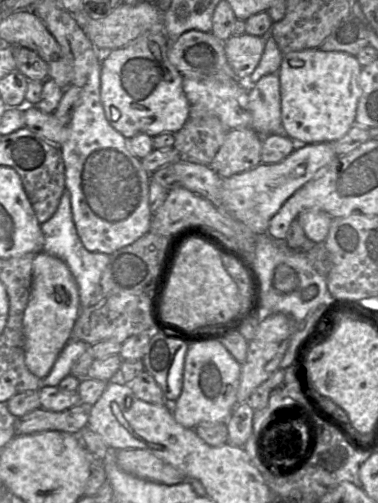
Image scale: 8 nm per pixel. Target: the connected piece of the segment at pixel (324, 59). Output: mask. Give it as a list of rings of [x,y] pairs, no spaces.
[[[319,48],[283,55],[278,70],[281,94],[282,130],[297,144],[335,142],[356,122],[362,70],[356,56]]]

